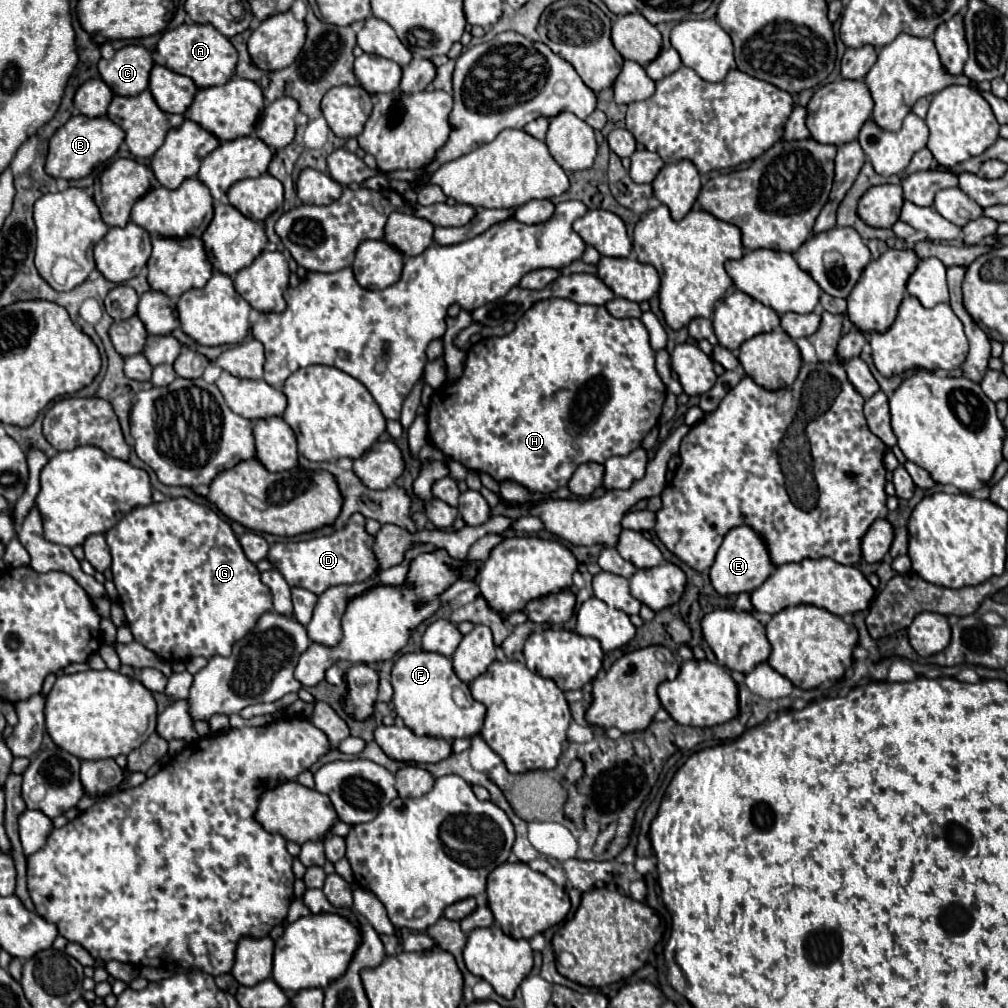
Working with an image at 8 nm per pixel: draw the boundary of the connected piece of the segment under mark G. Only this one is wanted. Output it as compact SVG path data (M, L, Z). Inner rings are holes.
M169 498L161 504L149 504L145 508L135 508L133 512L125 514L119 524L115 528L111 528L107 534L107 544L109 544L109 550L111 550L111 556L113 556L113 582L117 586L117 592L119 592L119 602L125 610L125 616L127 616L127 624L135 636L137 642L141 642L147 650L155 652L159 658L167 660L167 662L185 662L193 656L203 656L203 658L211 658L211 656L229 656L231 654L231 648L237 640L241 640L255 624L257 620L261 618L261 614L269 612L271 610L271 592L269 588L261 582L259 578L259 570L255 568L253 562L247 560L247 556L243 554L241 550L241 544L237 542L231 526L219 516L215 514L209 506L201 506L201 504L195 504L187 498Z

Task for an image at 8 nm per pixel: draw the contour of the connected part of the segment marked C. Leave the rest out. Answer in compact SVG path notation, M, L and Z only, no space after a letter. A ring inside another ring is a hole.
M125 46L115 52L113 58L99 60L101 80L119 96L137 96L147 90L149 72L153 60L147 48L143 46Z

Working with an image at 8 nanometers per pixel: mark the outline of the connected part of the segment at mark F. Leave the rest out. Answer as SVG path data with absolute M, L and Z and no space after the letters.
M433 652L403 654L393 666L391 684L395 690L395 714L417 736L433 736L443 740L473 738L483 726L485 706L475 701L468 685L455 676L451 658Z

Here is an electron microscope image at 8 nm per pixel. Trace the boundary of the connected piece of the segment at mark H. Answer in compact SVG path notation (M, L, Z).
M541 300L537 302L515 326L511 334L499 336L499 338L483 338L477 344L473 344L467 350L463 374L453 380L441 384L429 402L429 412L427 412L427 424L429 424L429 440L435 448L439 448L445 456L451 460L461 462L467 470L473 472L485 472L493 480L503 482L503 480L513 480L527 488L529 492L539 492L539 494L551 494L557 492L559 488L567 486L567 466L577 468L579 464L585 462L599 462L603 464L611 456L627 456L635 448L641 446L643 438L649 434L649 430L657 424L661 416L661 408L665 402L665 384L661 382L657 370L655 370L655 352L649 346L649 334L647 328L643 326L641 320L637 318L613 318L605 306L587 306L587 304L575 304L571 300Z

